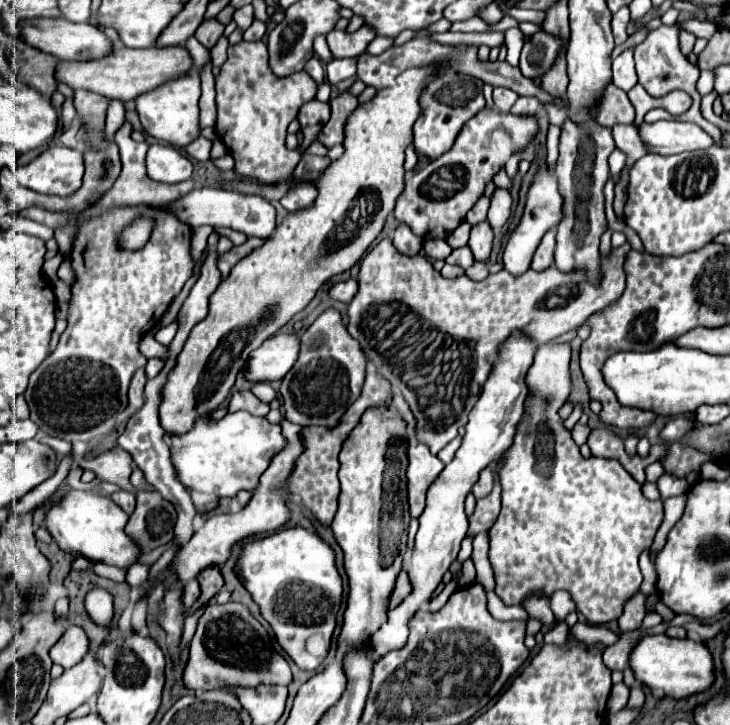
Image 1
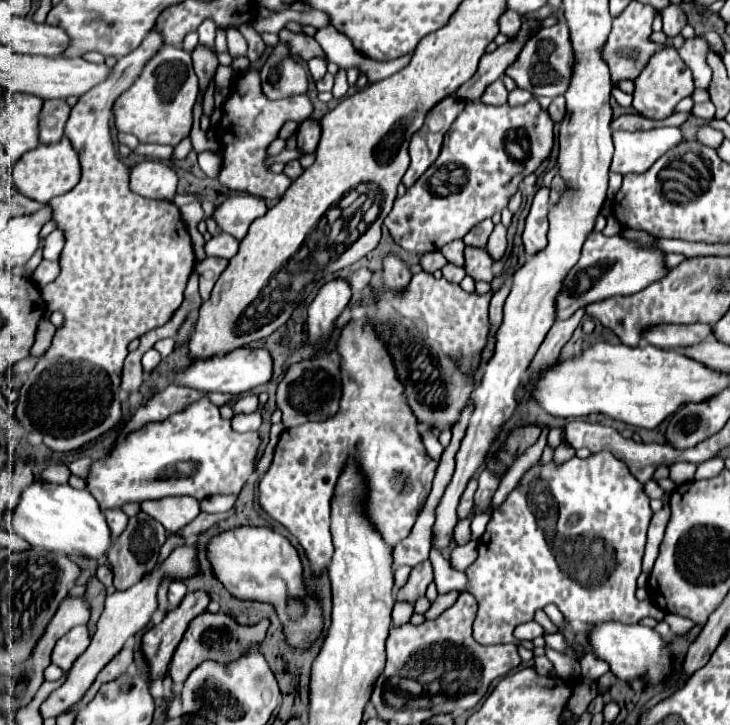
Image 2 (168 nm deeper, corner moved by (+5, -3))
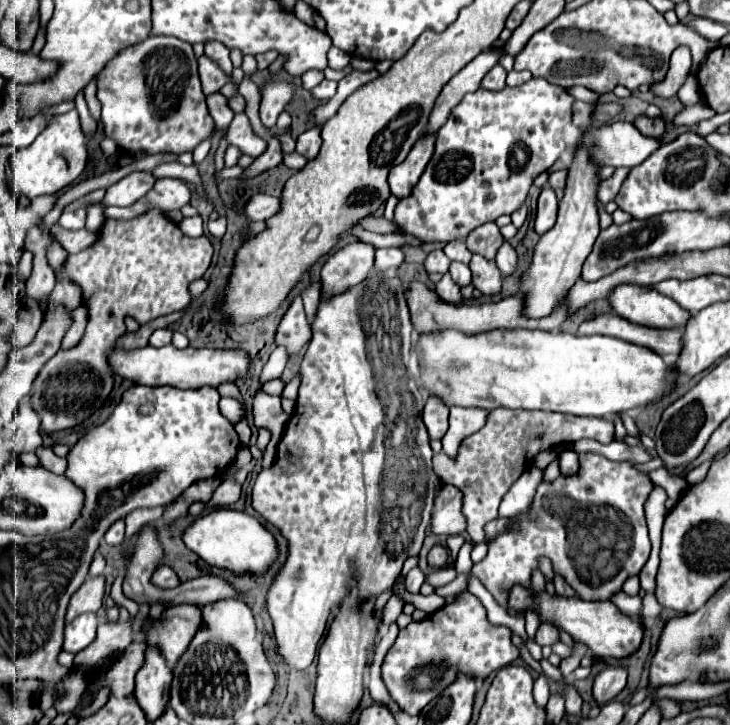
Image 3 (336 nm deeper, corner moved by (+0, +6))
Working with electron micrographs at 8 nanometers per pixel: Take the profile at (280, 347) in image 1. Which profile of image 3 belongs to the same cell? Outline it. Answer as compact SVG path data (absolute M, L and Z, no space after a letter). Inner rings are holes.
M151 345L143 349L135 349L131 353L121 353L115 349L111 353L111 367L117 375L131 379L143 385L173 385L173 387L217 387L221 383L235 383L245 377L251 367L251 355L243 349L175 349L173 345L165 345L161 349L153 349Z

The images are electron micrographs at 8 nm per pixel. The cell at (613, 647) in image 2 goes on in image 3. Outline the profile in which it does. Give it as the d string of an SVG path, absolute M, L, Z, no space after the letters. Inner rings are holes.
M515 587L511 591L511 597L509 597L509 605L513 609L531 609L535 607L541 615L541 621L547 621L547 623L553 623L561 629L565 629L575 641L581 641L589 647L589 651L593 653L593 657L597 659L625 659L629 655L633 655L641 641L643 641L643 625L639 621L633 621L631 617L623 615L613 603L607 603L607 601L601 601L601 603L595 603L595 601L583 601L579 597L573 597L573 599L565 599L565 597L551 597L549 593L543 593L539 597L533 595L533 591L525 591L523 587Z

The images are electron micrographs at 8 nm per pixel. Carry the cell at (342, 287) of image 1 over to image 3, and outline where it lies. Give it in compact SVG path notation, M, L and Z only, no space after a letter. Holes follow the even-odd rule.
M397 247L375 251L375 269L377 271L387 271L391 267L397 269L401 263L403 263L403 251L399 251Z

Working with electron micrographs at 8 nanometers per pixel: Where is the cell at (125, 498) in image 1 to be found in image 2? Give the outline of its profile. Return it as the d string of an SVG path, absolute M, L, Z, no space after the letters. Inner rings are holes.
M118 508L106 510L106 524L110 526L110 534L114 540L122 534L122 530L126 528L126 522L128 522L128 516L122 510L118 510Z

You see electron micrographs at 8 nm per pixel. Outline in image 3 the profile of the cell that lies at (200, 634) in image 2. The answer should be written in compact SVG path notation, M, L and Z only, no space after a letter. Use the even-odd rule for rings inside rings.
M177 605L175 609L167 609L165 621L151 627L147 643L159 647L167 665L175 667L201 627L203 613L199 605Z

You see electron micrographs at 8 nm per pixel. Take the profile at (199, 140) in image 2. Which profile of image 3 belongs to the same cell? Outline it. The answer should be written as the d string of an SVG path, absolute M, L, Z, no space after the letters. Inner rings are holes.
M205 55L199 57L199 77L201 77L201 85L203 85L205 95L217 93L223 85L231 83L231 75L227 75L215 61L211 61Z

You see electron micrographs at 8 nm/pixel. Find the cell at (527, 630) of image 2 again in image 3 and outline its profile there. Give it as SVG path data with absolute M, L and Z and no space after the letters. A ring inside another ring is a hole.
M549 623L545 625L539 625L539 629L537 629L537 633L535 633L535 641L543 647L543 645L553 645L555 641L559 641L559 635L557 635L557 629L555 627L551 627Z

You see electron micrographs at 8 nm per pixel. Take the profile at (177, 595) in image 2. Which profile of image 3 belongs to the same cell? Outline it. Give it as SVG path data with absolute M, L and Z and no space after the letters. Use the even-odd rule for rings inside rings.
M161 565L155 571L155 577L153 579L155 579L155 583L159 587L167 587L167 589L173 589L173 587L177 587L181 583L181 579L177 577L177 573L171 567L167 567L167 565Z

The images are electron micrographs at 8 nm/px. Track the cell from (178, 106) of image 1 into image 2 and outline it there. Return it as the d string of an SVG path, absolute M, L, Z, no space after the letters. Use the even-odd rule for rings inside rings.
M162 46L134 84L114 102L114 124L118 132L130 132L142 144L176 146L192 130L192 106L198 96L198 78L188 52L176 46Z

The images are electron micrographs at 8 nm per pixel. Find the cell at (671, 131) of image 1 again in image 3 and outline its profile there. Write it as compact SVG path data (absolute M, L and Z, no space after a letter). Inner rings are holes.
M615 121L581 137L601 165L637 167L661 147L659 137L641 135L633 123Z

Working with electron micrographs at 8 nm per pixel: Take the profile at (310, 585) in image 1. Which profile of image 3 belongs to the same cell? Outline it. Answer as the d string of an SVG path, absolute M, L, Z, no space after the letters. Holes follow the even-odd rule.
M217 509L193 521L191 527L183 533L185 545L195 551L207 565L227 569L231 573L243 575L263 575L277 561L279 547L271 531L267 531L255 517L245 511Z

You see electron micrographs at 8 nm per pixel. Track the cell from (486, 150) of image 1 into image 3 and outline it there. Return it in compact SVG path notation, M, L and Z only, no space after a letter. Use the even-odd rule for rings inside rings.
M535 77L519 87L505 87L501 91L477 89L467 93L447 123L437 131L435 153L411 195L399 199L393 221L403 233L423 243L447 243L457 237L467 237L473 229L495 221L499 215L511 215L523 205L533 179L547 171L565 151L563 127L571 121L571 101L573 97L567 95L565 89Z

